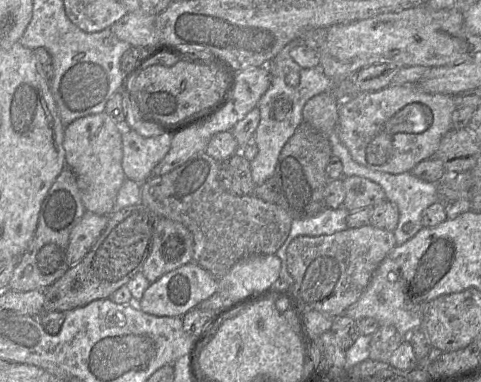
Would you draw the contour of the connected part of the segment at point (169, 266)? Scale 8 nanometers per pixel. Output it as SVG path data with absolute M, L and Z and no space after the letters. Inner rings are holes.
M158 218L153 231L152 247L141 269L153 283L164 274L192 261L193 235L181 223Z

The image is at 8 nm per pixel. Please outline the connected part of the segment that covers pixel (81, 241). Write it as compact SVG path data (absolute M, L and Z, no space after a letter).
M89 211L84 213L70 233L66 249L66 261L69 267L78 263L97 241L107 226L108 216Z

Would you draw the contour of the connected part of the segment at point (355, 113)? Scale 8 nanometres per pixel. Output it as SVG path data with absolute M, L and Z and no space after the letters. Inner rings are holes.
M391 84L379 91L356 93L342 101L336 131L357 163L374 171L401 174L410 172L418 163L435 154L443 136L452 129L452 114L456 109L453 95L428 93L417 84Z

